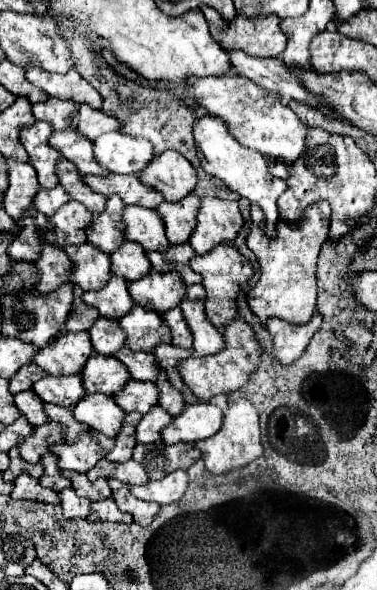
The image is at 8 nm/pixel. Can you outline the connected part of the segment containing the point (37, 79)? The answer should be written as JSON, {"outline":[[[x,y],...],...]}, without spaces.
{"outline":[[[27,67],[25,75],[33,85],[43,89],[51,97],[59,97],[75,103],[87,103],[95,109],[101,109],[103,103],[101,95],[75,69],[61,75],[61,73],[47,73],[39,67]]]}

